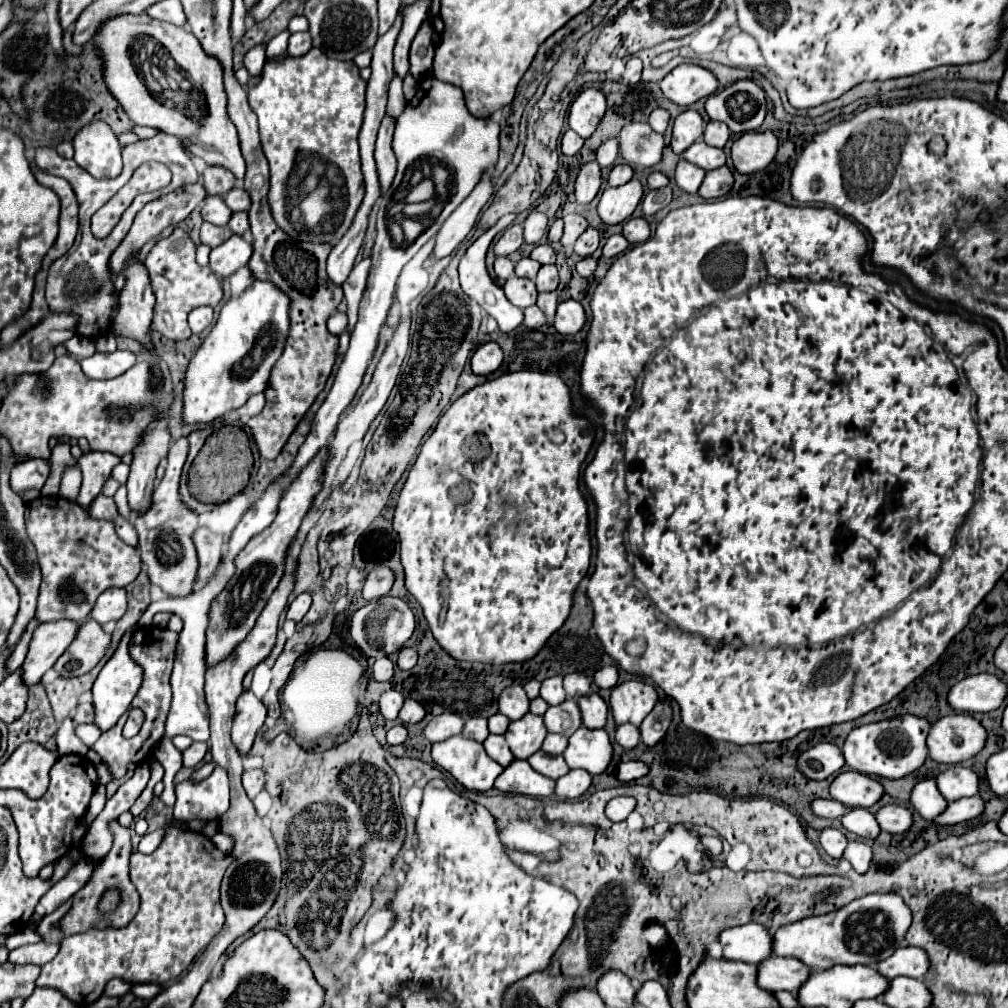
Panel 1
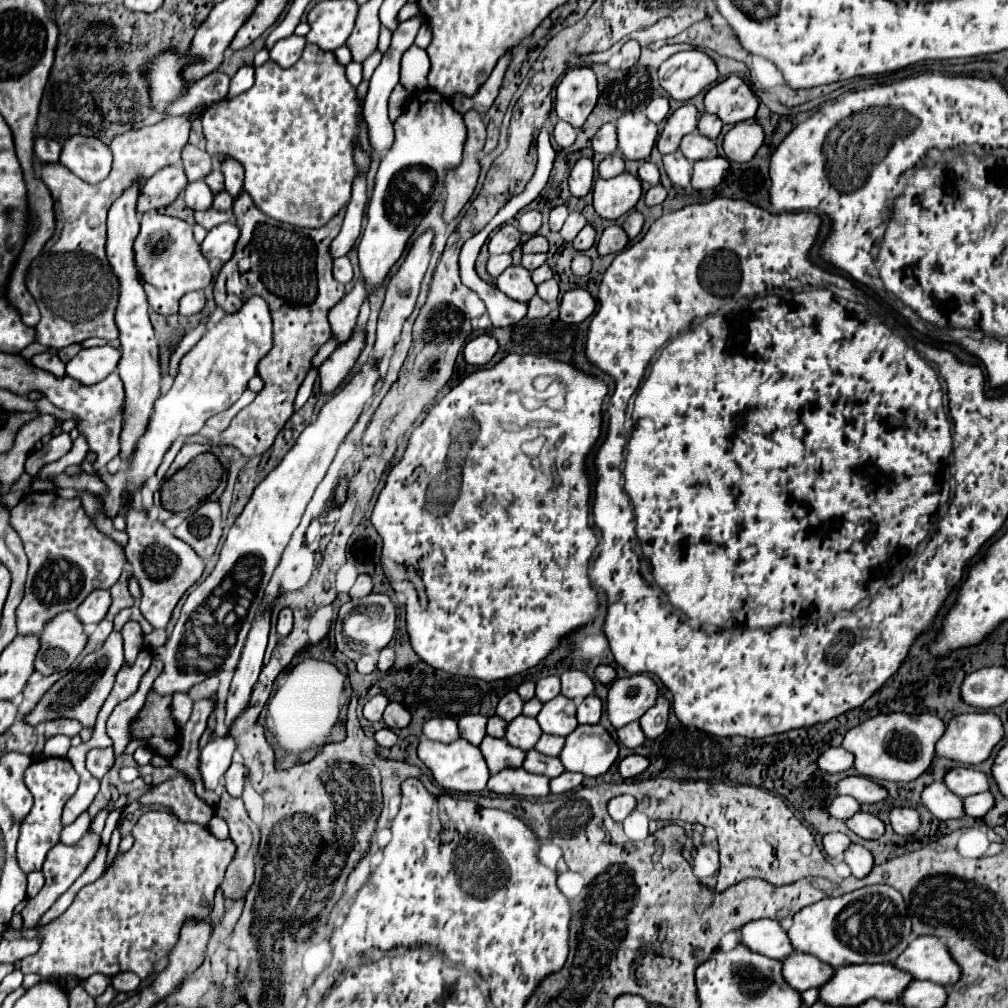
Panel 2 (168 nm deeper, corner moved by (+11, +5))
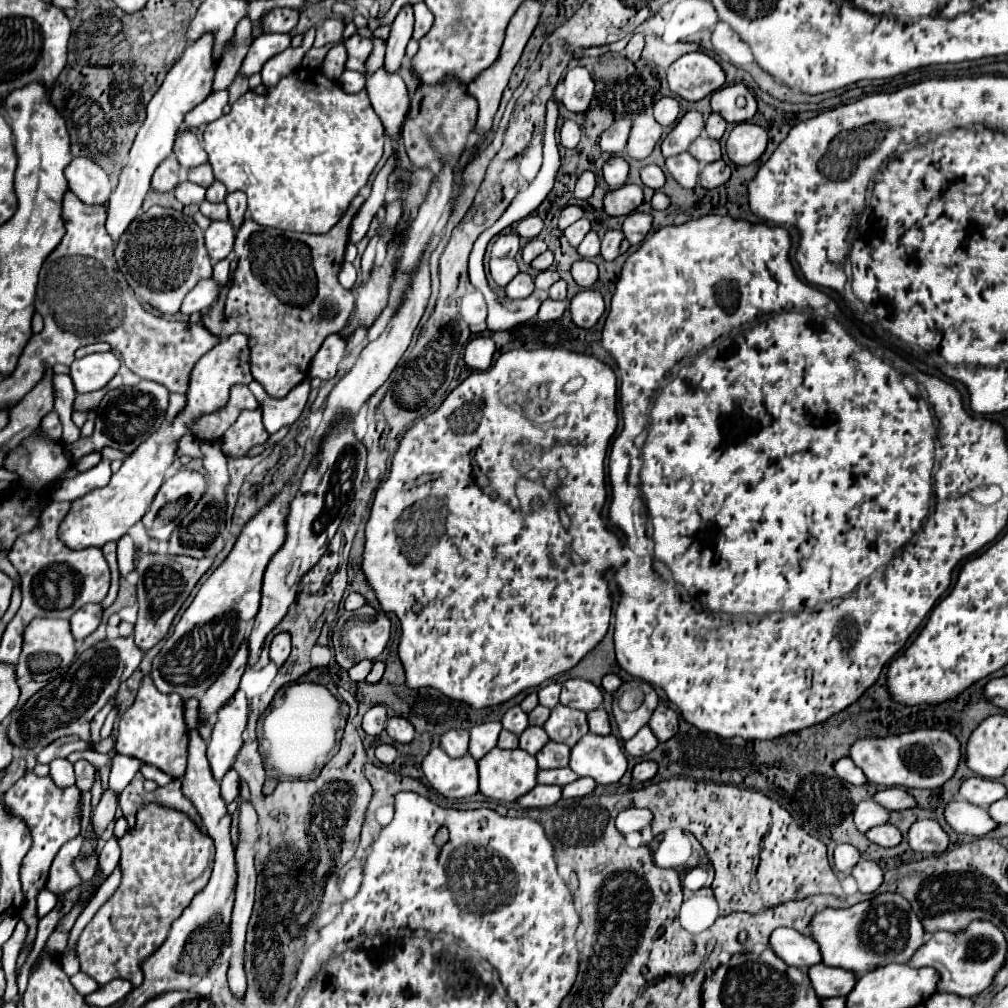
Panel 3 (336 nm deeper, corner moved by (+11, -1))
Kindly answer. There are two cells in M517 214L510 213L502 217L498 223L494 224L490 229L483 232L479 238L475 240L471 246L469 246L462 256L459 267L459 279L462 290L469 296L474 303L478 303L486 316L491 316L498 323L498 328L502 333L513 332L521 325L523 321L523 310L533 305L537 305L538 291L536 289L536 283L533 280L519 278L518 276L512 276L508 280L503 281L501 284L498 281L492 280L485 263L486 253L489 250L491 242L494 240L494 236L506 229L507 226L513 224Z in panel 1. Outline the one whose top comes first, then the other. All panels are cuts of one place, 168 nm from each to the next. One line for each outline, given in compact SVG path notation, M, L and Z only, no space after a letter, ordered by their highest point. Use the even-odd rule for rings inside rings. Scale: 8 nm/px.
M510 213L502 217L498 223L494 224L490 229L483 232L479 238L475 240L471 246L469 246L462 256L459 267L459 279L462 290L466 293L466 296L469 296L474 303L478 303L486 316L491 316L498 323L498 328L502 333L513 332L521 325L523 321L523 311L521 308L517 308L514 304L511 304L510 300L506 298L505 292L503 290L502 284L500 282L492 280L485 263L486 253L489 250L491 242L494 240L494 236L506 229L507 226L513 224L514 219L517 217L517 214Z
M512 276L502 283L506 298L511 304L521 308L522 311L533 305L537 305L538 291L533 280Z

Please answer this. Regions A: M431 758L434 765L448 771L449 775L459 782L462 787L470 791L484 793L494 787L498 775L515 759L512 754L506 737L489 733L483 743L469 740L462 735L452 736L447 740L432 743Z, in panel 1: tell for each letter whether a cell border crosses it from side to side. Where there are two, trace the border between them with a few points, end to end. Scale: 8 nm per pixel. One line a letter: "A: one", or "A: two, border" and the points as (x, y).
A: two, border (483, 743), (485, 751), (503, 767)

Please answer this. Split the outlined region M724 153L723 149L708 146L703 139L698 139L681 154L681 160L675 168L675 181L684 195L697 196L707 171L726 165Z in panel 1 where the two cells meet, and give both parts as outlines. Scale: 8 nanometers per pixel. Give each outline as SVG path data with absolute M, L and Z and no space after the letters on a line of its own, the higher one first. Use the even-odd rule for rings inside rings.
M698 139L692 146L688 147L684 153L681 154L681 159L684 159L691 164L695 164L704 171L715 170L722 165L726 165L726 156L724 150L721 148L714 148L706 145L703 139Z
M684 159L678 162L675 169L676 184L684 195L693 194L696 197L707 171Z

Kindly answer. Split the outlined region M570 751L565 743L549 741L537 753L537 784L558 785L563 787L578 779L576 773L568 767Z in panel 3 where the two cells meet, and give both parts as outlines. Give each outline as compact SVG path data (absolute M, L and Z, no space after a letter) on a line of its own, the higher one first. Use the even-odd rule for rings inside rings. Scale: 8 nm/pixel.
M549 741L537 753L539 769L550 770L567 767L570 761L570 751L565 743Z
M570 767L557 769L538 769L536 775L537 784L558 785L563 787L578 779L576 773Z

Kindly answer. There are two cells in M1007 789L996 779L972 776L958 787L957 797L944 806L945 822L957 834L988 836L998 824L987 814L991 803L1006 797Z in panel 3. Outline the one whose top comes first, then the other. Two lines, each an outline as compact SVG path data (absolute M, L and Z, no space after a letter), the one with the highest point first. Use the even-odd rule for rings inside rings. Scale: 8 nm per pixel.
M972 776L958 787L957 798L987 810L991 803L1006 797L1006 793L1007 789L999 780Z
M953 798L944 806L945 822L954 829L957 834L967 834L976 838L988 836L996 830L998 824L991 819L987 810L976 807L961 798Z

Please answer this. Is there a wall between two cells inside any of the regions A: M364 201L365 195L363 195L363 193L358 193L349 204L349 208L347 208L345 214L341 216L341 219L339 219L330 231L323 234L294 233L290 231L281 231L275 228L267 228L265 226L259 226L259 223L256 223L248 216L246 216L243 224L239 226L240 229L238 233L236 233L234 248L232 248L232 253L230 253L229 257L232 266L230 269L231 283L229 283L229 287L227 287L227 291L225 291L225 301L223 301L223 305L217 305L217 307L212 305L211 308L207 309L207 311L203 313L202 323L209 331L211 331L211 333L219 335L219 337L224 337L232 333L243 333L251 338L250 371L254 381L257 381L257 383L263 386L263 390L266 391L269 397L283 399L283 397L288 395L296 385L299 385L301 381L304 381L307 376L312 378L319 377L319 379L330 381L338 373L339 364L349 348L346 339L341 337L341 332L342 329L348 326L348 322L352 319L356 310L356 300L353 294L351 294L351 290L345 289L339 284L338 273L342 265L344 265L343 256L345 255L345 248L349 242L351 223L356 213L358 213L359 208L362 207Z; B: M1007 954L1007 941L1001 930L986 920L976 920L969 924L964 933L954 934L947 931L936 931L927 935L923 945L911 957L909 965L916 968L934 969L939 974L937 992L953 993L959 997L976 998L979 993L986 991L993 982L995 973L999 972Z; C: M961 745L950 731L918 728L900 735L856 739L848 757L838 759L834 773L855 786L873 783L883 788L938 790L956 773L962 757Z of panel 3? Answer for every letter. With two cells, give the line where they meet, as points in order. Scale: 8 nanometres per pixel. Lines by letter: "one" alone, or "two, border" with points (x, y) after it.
A: two, border (340, 333), (338, 331), (331, 333), (321, 343), (311, 359), (307, 372), (308, 375)
B: one
C: two, border (848, 757), (860, 768), (867, 782)

